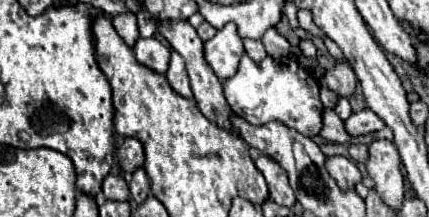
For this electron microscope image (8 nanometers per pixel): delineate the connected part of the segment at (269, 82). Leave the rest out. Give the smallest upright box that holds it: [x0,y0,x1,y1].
[223,54,323,138]

